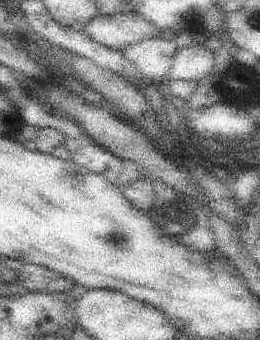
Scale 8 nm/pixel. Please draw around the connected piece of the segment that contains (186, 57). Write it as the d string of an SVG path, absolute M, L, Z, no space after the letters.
M205 45L178 48L167 79L203 79L213 73L215 57Z

